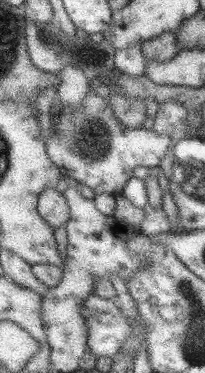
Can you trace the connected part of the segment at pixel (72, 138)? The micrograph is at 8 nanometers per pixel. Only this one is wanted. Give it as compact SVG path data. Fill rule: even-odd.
M90 90L86 92L80 109L70 110L70 107L62 105L59 118L50 122L50 132L44 143L46 156L62 174L88 186L94 195L106 193L118 198L134 168L158 167L171 147L168 135L123 126L114 117L104 93Z

